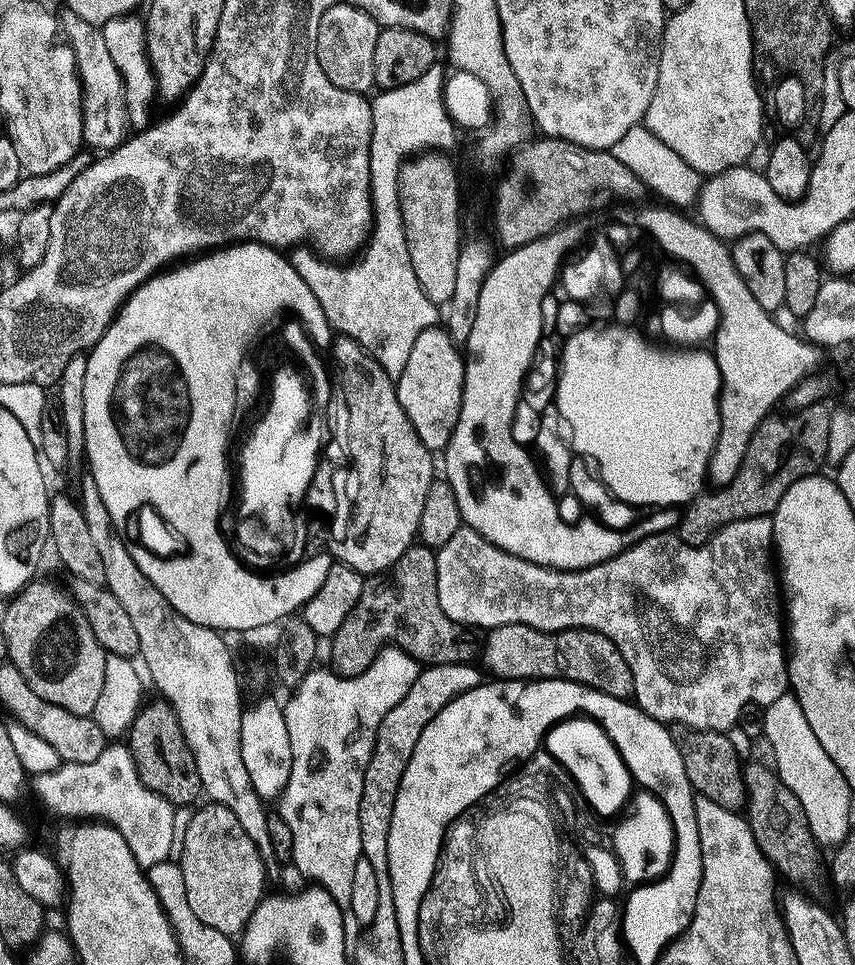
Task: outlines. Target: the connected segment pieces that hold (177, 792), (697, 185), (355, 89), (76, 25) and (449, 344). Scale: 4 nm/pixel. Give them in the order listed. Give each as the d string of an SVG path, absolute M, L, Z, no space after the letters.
M160 698L157 701L157 704L149 703L137 713L134 726L126 737L126 747L132 751L142 782L154 790L154 794L166 798L177 809L195 805L204 790L198 762L194 762L194 754L186 742L178 714L167 700Z
M646 126L630 130L622 142L618 142L614 149L618 162L630 170L641 182L645 189L656 196L661 196L665 205L677 210L688 210L688 207L695 205L700 199L700 192L706 183L705 177L701 176L694 166L690 166L683 158L678 158L662 138L654 138L654 134Z
M338 2L332 7L318 30L318 62L322 62L326 78L330 78L334 86L359 96L371 93L376 88L374 50L378 50L381 31L380 25L370 18L370 14L358 10L350 2Z
M65 11L62 16L62 36L74 50L76 65L80 71L80 83L84 86L84 143L90 149L97 148L97 153L107 154L121 148L130 136L128 119L128 101L124 94L122 74L118 74L118 66L114 66L114 58L110 58L110 50L106 47L103 31L82 21L78 15Z
M443 327L426 330L418 342L414 342L414 351L410 353L410 362L398 378L396 393L406 410L406 418L418 430L418 438L433 454L443 453L454 438L458 418L462 414L464 397L465 357L461 349L450 338Z

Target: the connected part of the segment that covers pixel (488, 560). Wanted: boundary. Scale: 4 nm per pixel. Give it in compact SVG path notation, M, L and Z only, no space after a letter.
M771 516L762 518L750 518L746 522L734 522L726 526L708 544L700 548L686 546L679 535L661 534L658 536L645 536L637 539L631 546L625 548L624 553L618 558L610 558L610 562L602 562L593 568L587 568L581 572L559 572L546 566L538 566L534 562L526 562L498 546L494 546L482 534L467 526L460 528L458 534L454 534L451 542L446 542L436 552L438 562L438 598L442 602L442 610L454 622L473 630L491 630L521 624L530 626L534 630L543 632L565 632L575 628L594 630L598 634L606 634L618 650L622 650L622 658L630 666L634 674L634 686L636 687L635 703L650 718L665 726L679 726L685 730L694 732L722 732L729 733L737 727L740 715L749 711L753 706L767 706L778 702L783 696L789 695L790 681L788 679L789 653L786 651L786 612L782 607L782 584L778 579L778 568L774 563L774 519Z

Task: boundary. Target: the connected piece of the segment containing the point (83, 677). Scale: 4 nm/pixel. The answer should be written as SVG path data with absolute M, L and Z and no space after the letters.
M37 578L7 605L4 612L7 659L22 670L22 678L46 702L70 710L70 714L95 717L102 689L106 687L106 662L109 655L94 638L83 608L67 587L59 588Z

